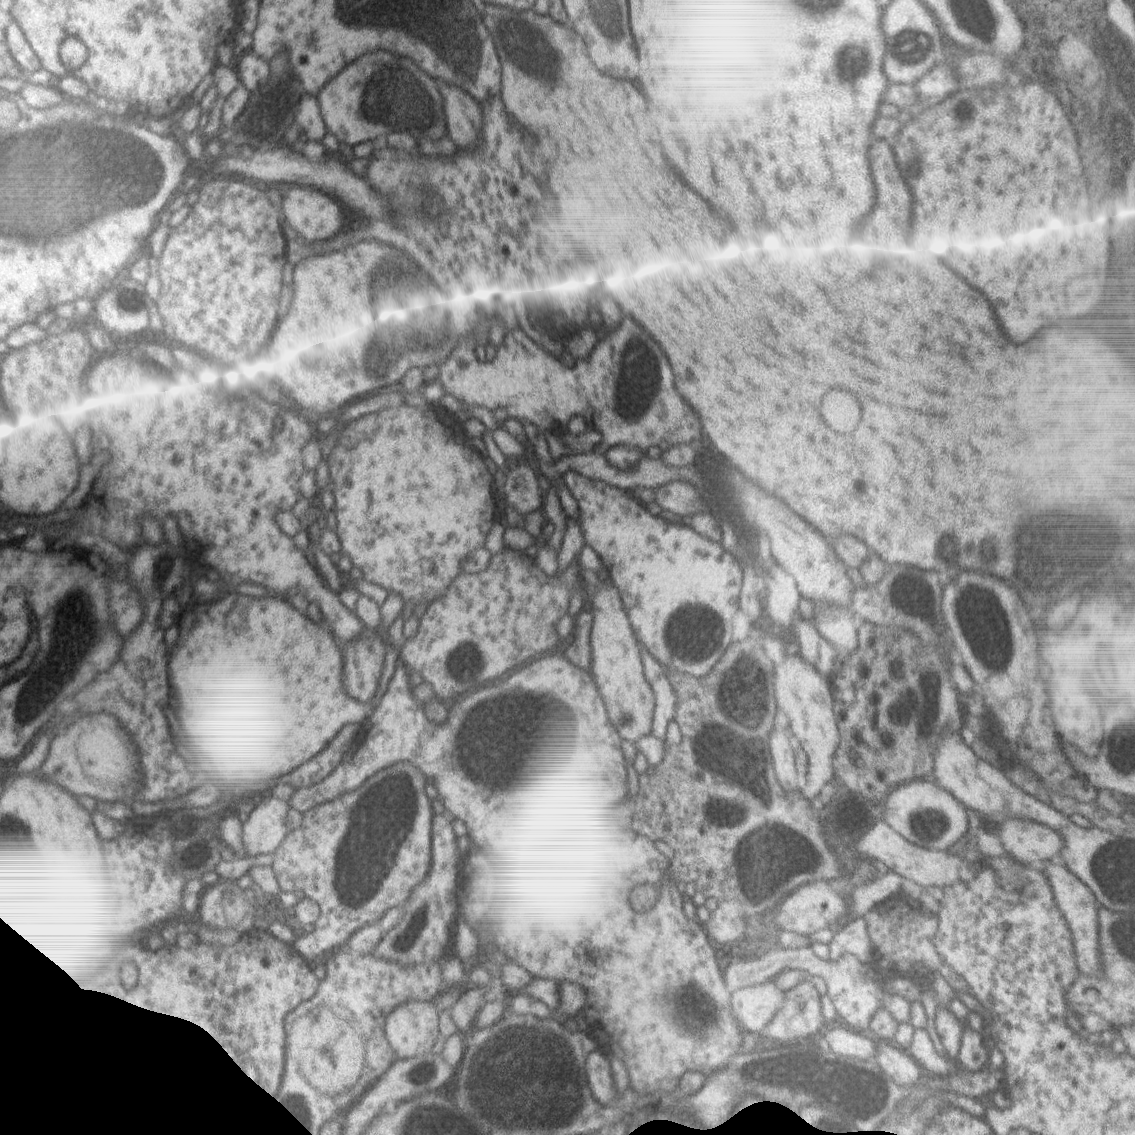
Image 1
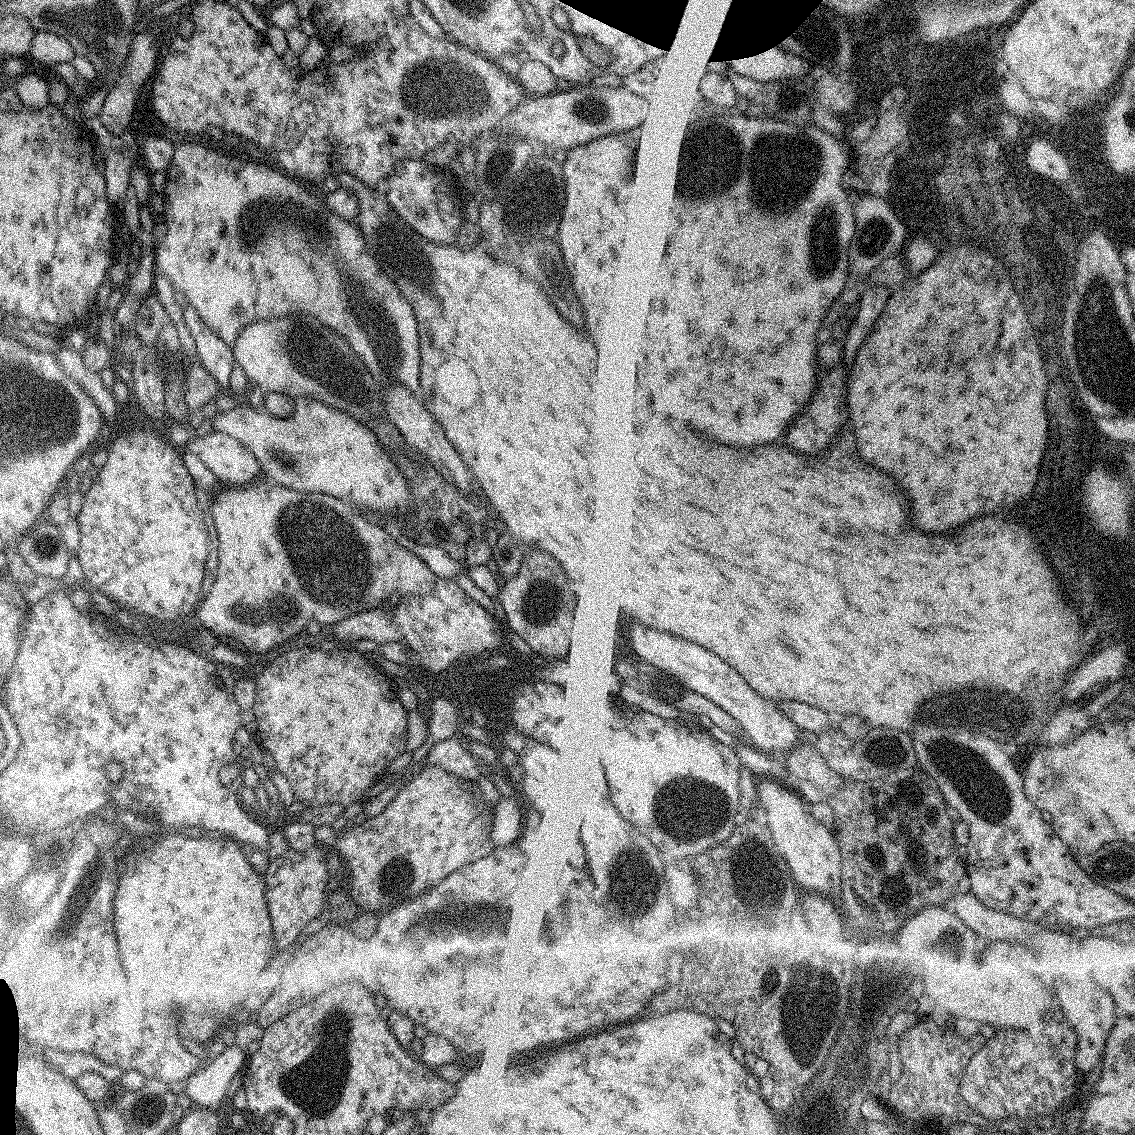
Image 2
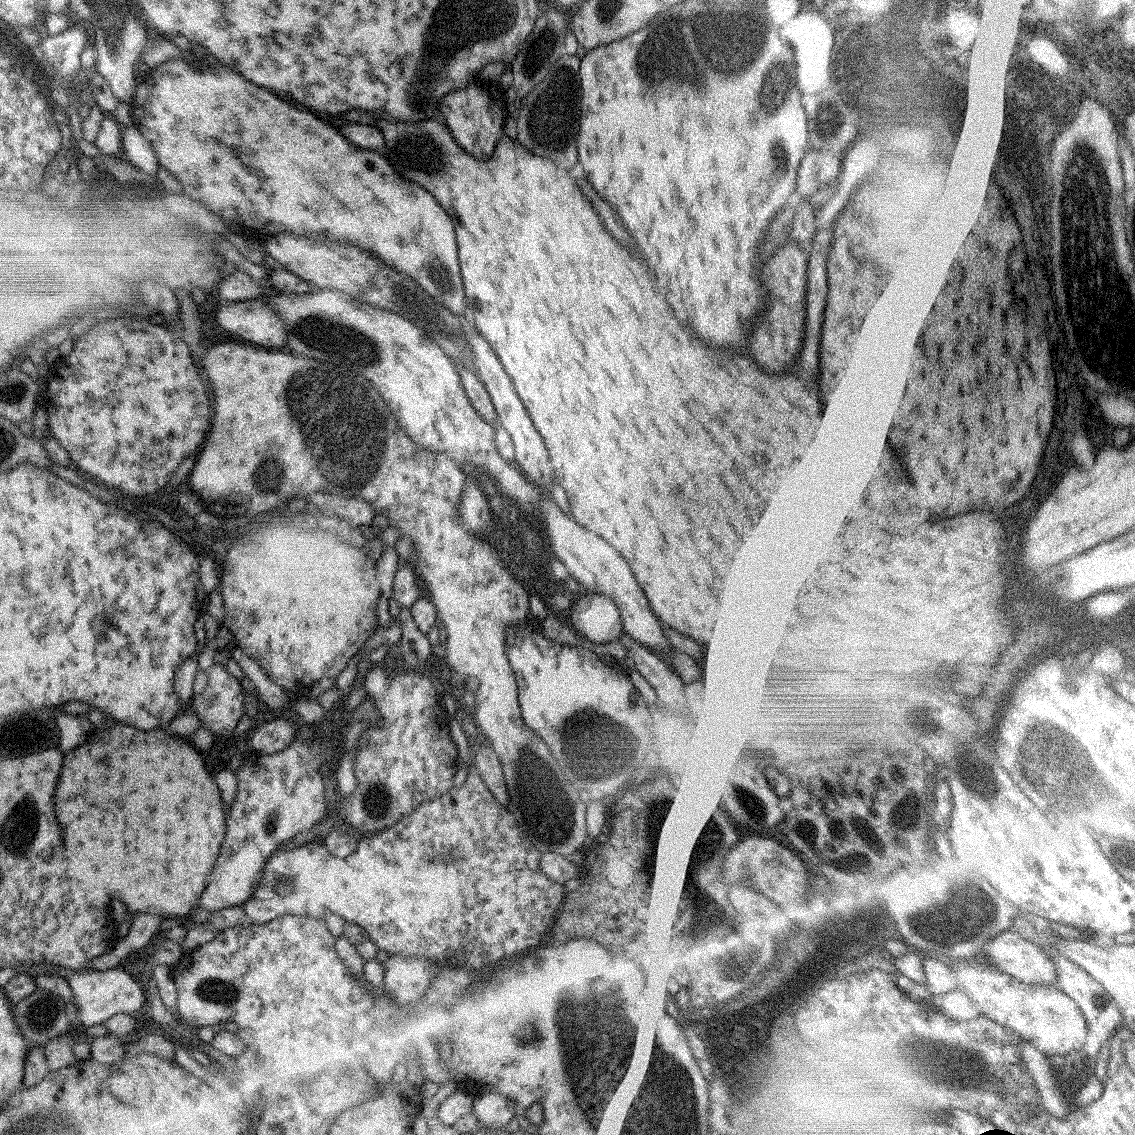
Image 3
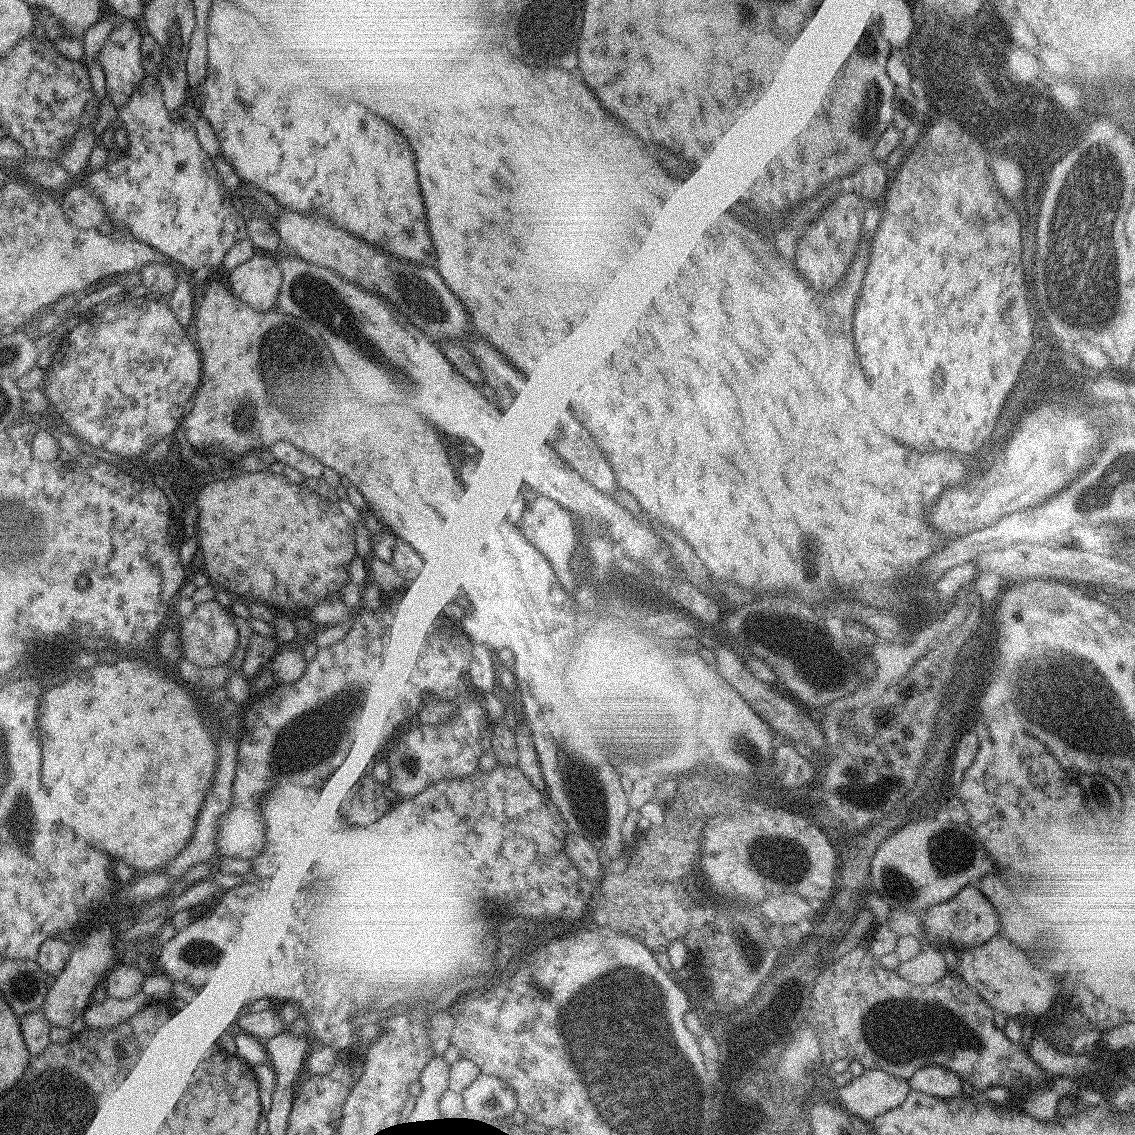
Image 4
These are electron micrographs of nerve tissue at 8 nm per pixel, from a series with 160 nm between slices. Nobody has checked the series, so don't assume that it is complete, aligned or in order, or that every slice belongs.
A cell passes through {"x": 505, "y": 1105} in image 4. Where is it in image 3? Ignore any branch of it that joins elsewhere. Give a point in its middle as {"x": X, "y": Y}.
{"x": 493, "y": 1110}

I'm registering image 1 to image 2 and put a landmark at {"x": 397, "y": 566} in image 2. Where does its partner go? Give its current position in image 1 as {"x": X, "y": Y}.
{"x": 492, "y": 327}

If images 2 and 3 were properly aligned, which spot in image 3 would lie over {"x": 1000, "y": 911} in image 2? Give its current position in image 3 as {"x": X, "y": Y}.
{"x": 1023, "y": 899}

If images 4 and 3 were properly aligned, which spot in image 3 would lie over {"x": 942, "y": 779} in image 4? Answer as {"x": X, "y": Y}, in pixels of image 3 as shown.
{"x": 927, "y": 827}

